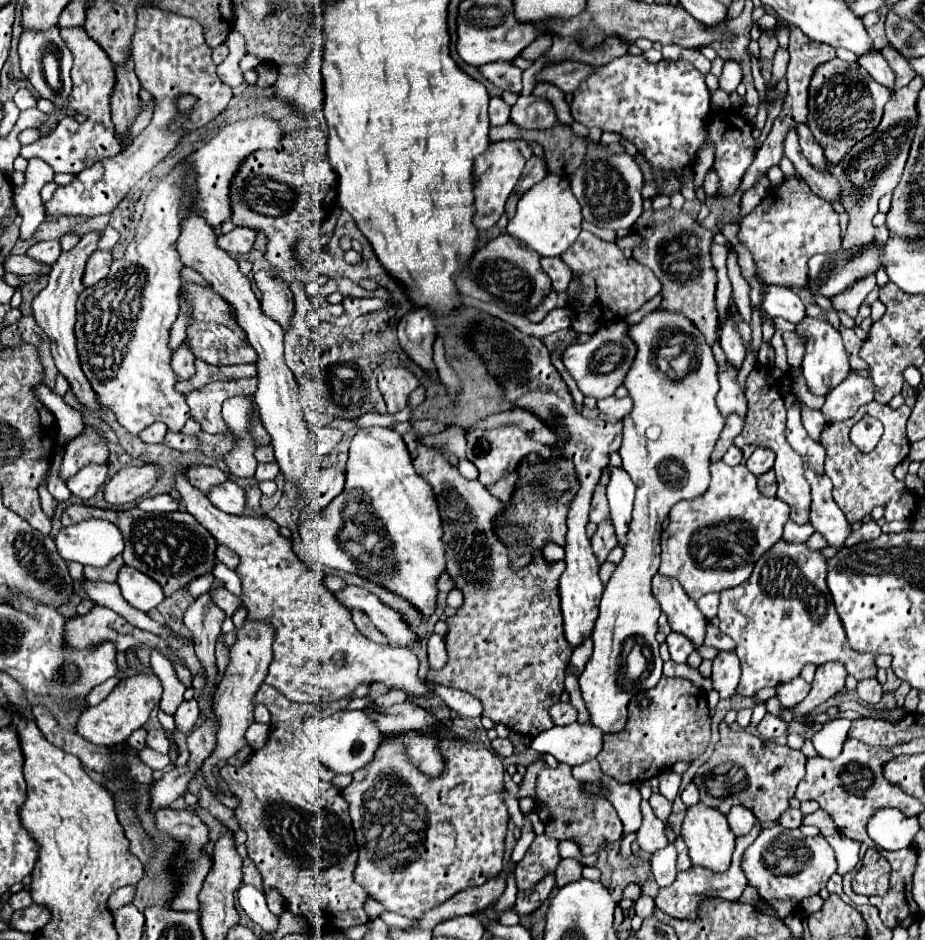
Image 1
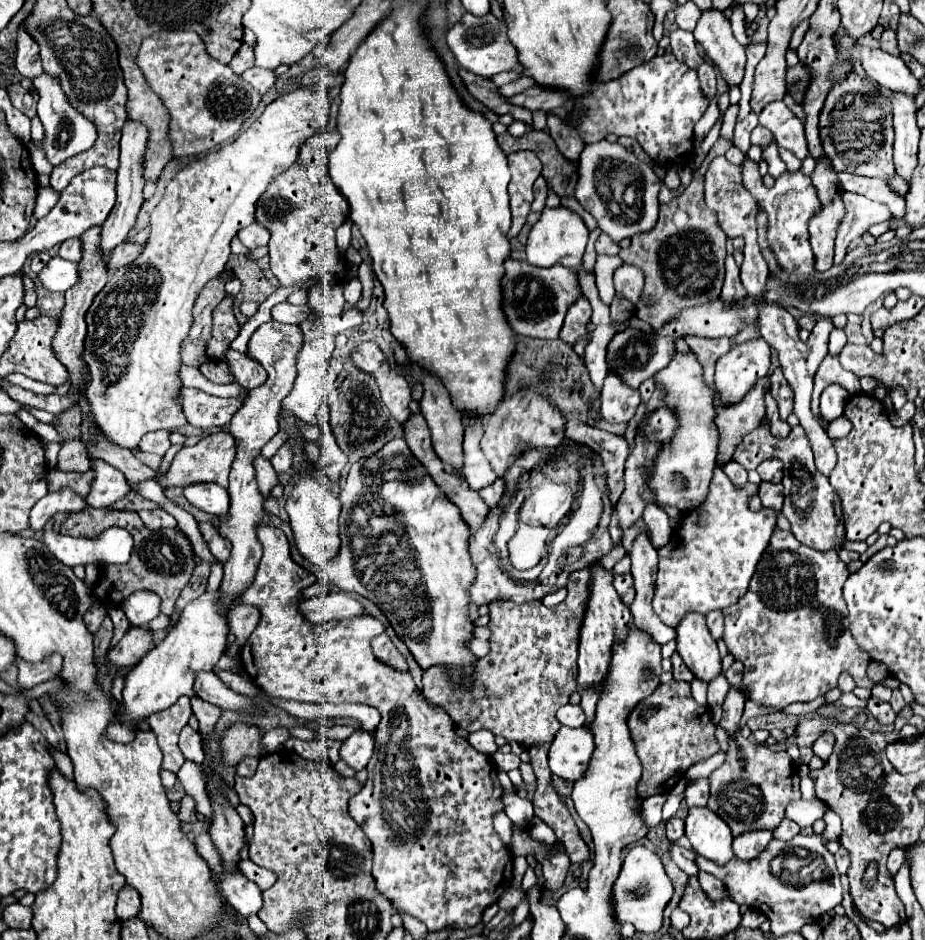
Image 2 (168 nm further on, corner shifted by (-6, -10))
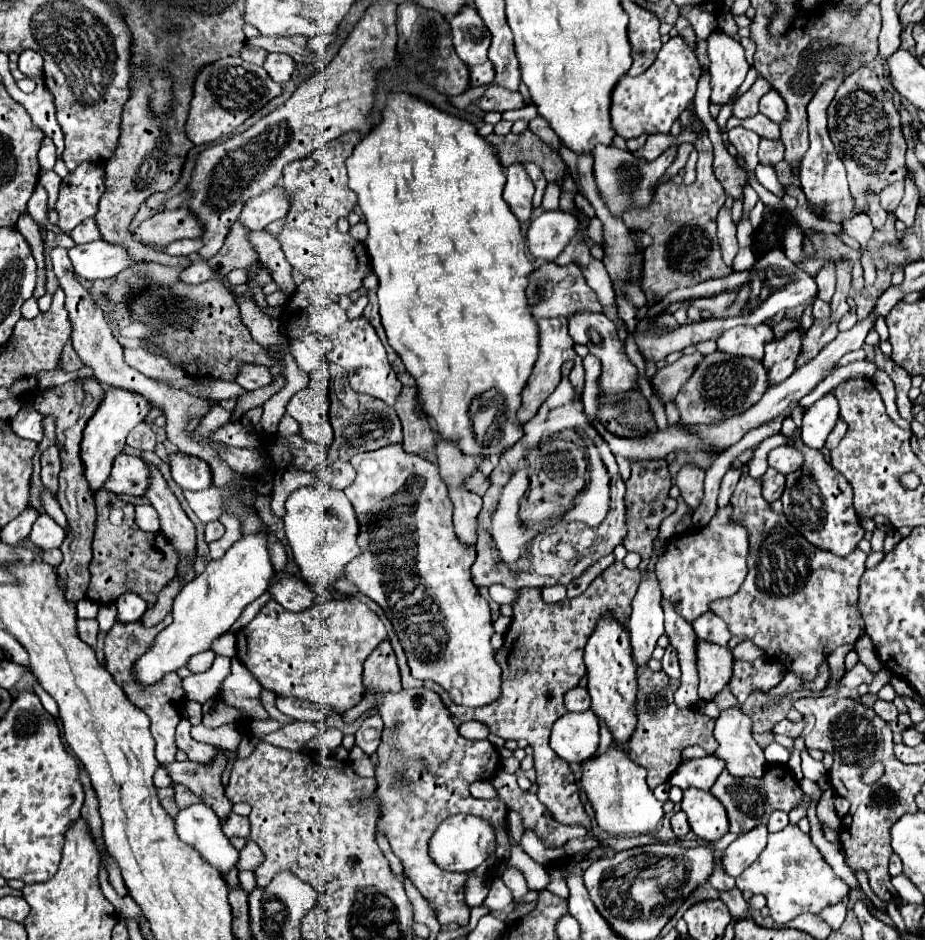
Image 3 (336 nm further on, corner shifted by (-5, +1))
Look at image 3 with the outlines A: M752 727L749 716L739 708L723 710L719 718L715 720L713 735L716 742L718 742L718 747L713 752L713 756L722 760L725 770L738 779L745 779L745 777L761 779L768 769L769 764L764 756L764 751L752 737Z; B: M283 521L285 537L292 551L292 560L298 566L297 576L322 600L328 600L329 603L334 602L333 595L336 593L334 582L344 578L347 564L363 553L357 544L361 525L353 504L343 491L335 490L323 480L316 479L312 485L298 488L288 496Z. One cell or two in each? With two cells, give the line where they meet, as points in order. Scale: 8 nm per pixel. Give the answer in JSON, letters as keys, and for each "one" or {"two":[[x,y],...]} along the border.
{"A":"one","B":"one"}

